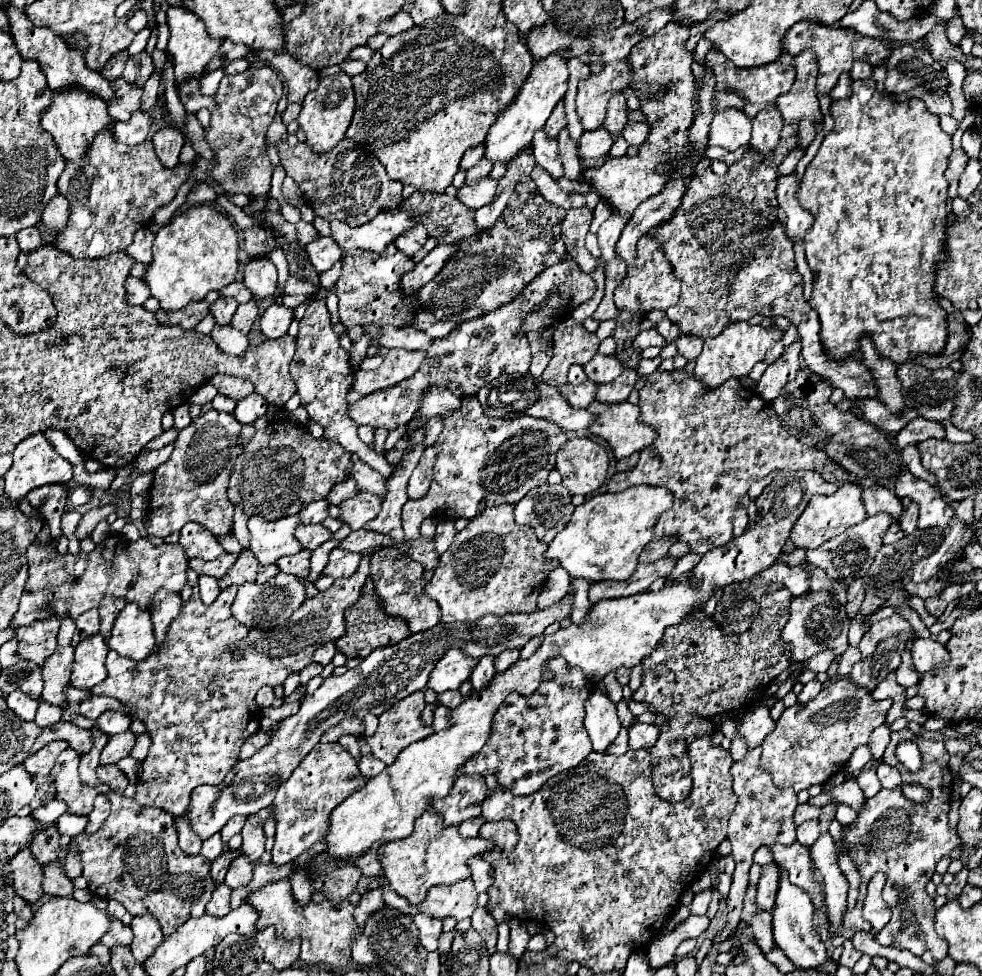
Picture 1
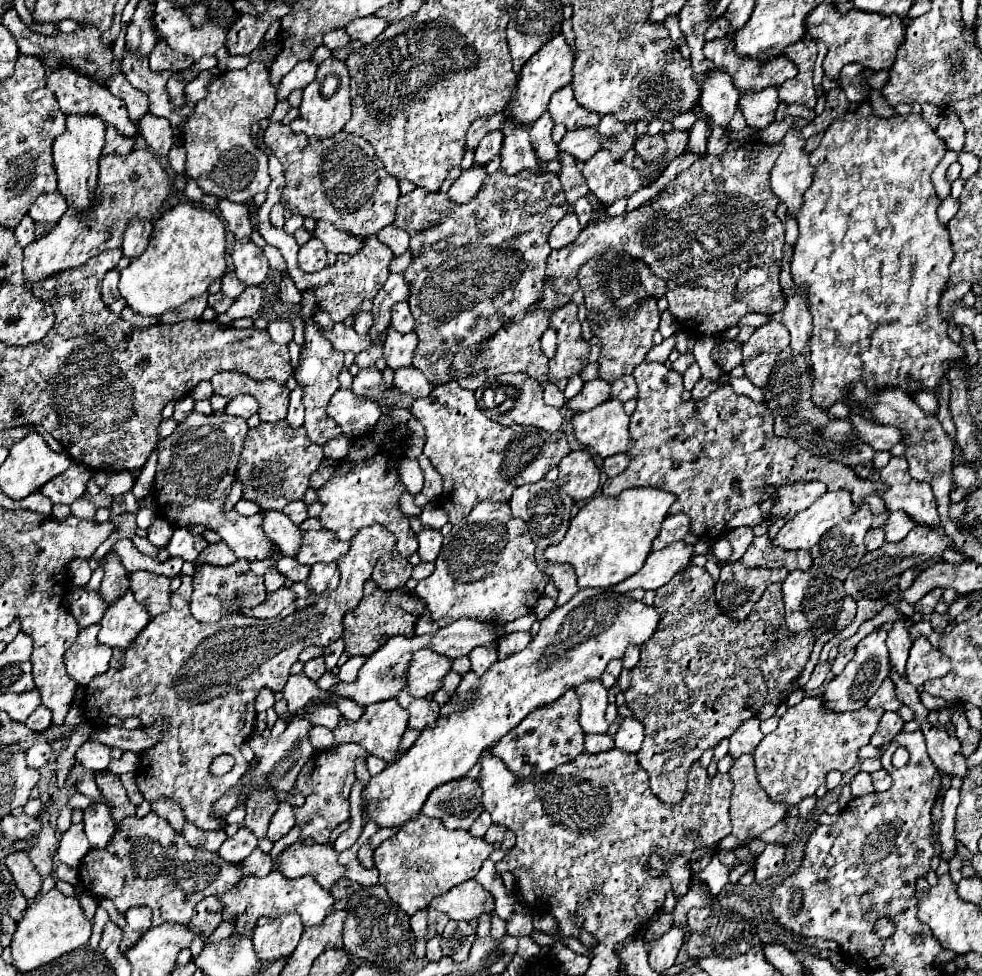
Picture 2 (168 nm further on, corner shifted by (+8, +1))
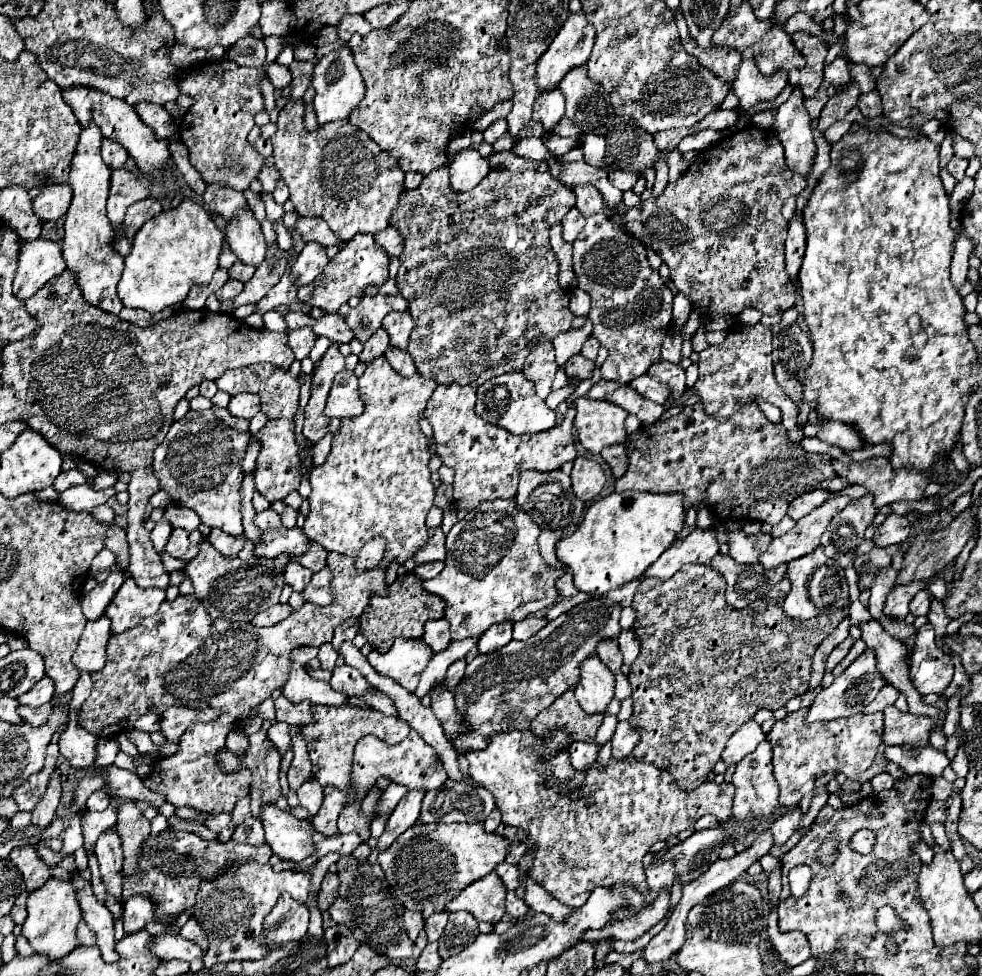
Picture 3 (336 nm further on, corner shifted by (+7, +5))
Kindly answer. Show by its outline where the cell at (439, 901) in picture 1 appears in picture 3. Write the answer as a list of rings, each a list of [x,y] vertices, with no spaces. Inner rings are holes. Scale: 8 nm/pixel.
[[[488,874],[482,880],[470,884],[454,902],[446,904],[448,912],[466,910],[476,920],[482,922],[498,922],[506,914],[506,888],[502,886],[502,880],[498,874]]]

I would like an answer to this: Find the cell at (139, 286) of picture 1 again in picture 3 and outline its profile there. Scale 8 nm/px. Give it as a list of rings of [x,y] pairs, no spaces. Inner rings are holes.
[[[84,126],[80,134],[78,148],[72,158],[70,178],[68,184],[74,190],[72,204],[66,212],[66,224],[64,224],[64,260],[70,268],[70,272],[76,278],[76,284],[84,296],[84,300],[92,306],[102,308],[110,314],[120,314],[122,300],[116,294],[116,284],[122,274],[124,258],[114,250],[114,228],[110,226],[110,220],[106,216],[106,198],[110,194],[110,174],[112,170],[102,162],[100,158],[100,142],[102,134],[98,126]]]

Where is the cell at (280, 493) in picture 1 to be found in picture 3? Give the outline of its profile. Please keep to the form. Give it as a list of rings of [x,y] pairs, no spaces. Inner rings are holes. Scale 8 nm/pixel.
[[[268,420],[268,424],[256,434],[260,436],[262,450],[256,460],[256,490],[270,502],[282,500],[286,494],[298,490],[300,486],[300,448],[294,440],[294,420]]]

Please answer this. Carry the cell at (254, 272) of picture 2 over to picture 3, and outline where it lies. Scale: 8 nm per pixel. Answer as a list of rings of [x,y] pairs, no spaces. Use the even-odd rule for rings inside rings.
[[[238,210],[234,218],[226,222],[226,240],[230,250],[250,266],[258,266],[266,254],[264,234],[252,210]]]

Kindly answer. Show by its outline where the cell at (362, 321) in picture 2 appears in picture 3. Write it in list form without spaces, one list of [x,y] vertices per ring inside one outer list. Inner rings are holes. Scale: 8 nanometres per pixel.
[[[396,294],[396,296],[362,296],[360,304],[356,308],[350,308],[348,314],[344,314],[346,324],[350,326],[350,330],[354,330],[354,336],[364,344],[382,324],[382,318],[390,312],[390,310],[398,310],[398,312],[406,312],[406,300]]]

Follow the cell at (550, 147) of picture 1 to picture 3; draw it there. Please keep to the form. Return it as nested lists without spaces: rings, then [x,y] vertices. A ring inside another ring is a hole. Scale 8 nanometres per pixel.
[[[558,88],[546,90],[546,94],[540,94],[536,98],[532,118],[540,120],[546,128],[546,132],[550,132],[562,116],[564,116],[564,98],[562,98],[562,92]]]

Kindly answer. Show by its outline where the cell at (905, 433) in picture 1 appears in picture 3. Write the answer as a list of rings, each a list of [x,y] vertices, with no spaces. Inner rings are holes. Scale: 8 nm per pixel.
[[[826,422],[824,426],[806,424],[803,427],[804,435],[807,437],[822,437],[828,444],[834,444],[842,450],[860,450],[864,446],[860,434],[854,430],[854,426],[842,424],[842,422]]]

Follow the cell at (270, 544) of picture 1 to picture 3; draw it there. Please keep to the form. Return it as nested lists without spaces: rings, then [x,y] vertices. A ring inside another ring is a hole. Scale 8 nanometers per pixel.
[[[190,410],[182,420],[176,420],[164,442],[154,454],[154,474],[162,490],[182,506],[192,508],[202,524],[220,528],[232,536],[242,534],[240,514],[240,486],[242,486],[242,460],[250,432],[238,432],[214,416],[212,410]]]

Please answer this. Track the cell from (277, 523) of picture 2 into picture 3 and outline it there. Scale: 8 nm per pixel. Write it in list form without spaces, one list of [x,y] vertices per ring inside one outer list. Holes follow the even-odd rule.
[[[268,508],[268,510],[264,510],[264,512],[258,512],[258,514],[254,516],[254,524],[256,524],[260,530],[270,530],[270,528],[282,526],[280,516],[278,516],[272,508]]]

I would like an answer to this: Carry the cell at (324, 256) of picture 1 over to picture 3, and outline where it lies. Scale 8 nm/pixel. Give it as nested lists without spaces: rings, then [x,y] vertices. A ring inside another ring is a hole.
[[[310,242],[304,246],[304,250],[298,254],[296,262],[290,268],[290,280],[296,286],[304,286],[316,280],[316,276],[324,270],[324,266],[330,262],[326,256],[324,246]]]

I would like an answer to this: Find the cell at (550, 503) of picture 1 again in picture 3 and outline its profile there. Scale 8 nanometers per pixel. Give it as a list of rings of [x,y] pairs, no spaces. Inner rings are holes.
[[[526,470],[520,474],[520,484],[518,484],[518,492],[516,492],[516,502],[518,506],[532,514],[534,522],[538,522],[538,526],[542,528],[542,534],[538,538],[540,544],[540,554],[542,558],[554,566],[554,568],[562,568],[562,562],[556,558],[554,548],[556,542],[562,540],[566,536],[566,532],[574,532],[580,526],[580,516],[584,512],[584,502],[578,500],[572,492],[572,484],[570,484],[570,476],[566,476],[562,470],[552,470],[552,472],[538,472],[538,470]]]

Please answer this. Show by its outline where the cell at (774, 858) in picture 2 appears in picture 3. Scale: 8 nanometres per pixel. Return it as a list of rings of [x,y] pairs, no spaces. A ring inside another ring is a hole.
[[[796,806],[796,808],[790,808],[786,814],[782,814],[782,816],[778,816],[774,820],[774,824],[770,826],[770,830],[774,832],[774,842],[776,844],[784,844],[794,834],[794,828],[796,828],[800,816],[802,816],[802,812]]]

